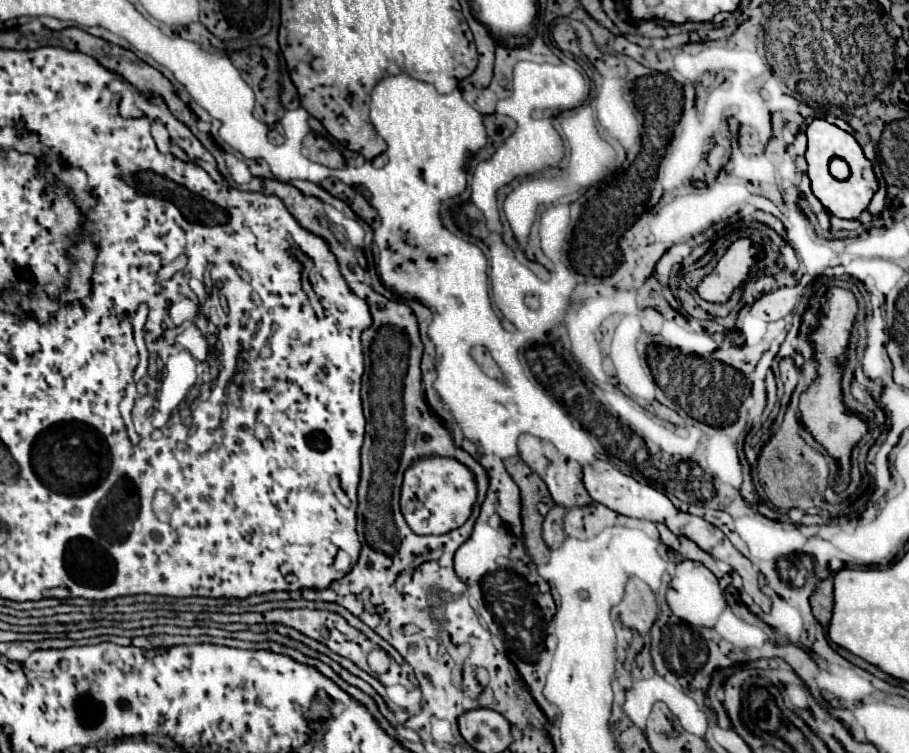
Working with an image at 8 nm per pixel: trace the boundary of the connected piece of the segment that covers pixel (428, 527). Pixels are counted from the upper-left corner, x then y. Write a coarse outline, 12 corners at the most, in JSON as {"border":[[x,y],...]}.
{"border":[[421,459],[401,487],[417,535],[469,519],[477,487],[455,459]]}

